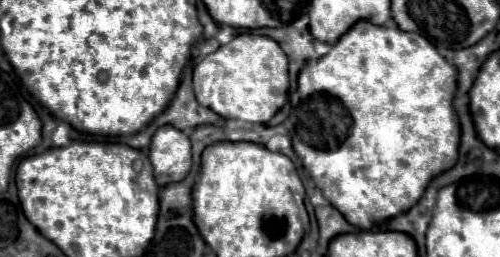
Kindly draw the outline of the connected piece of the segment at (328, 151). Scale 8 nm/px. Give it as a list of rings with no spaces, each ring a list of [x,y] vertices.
[[[355,23],[349,33],[345,33],[333,47],[331,51],[317,59],[315,65],[307,63],[301,73],[299,73],[299,107],[295,107],[295,113],[299,113],[297,117],[297,125],[295,125],[295,133],[293,133],[293,149],[295,153],[301,157],[303,167],[309,171],[311,179],[315,181],[315,185],[323,191],[323,195],[327,197],[327,201],[337,207],[341,211],[341,215],[345,215],[345,219],[349,219],[351,225],[357,225],[361,229],[369,229],[369,223],[379,223],[381,219],[389,219],[395,217],[403,211],[407,211],[409,207],[413,207],[419,197],[423,195],[427,183],[441,171],[449,169],[453,165],[453,159],[457,159],[457,115],[453,109],[453,97],[455,97],[455,89],[457,89],[457,69],[455,65],[451,65],[443,55],[439,55],[439,51],[423,37],[417,33],[405,33],[397,27],[377,27],[373,23]]]

